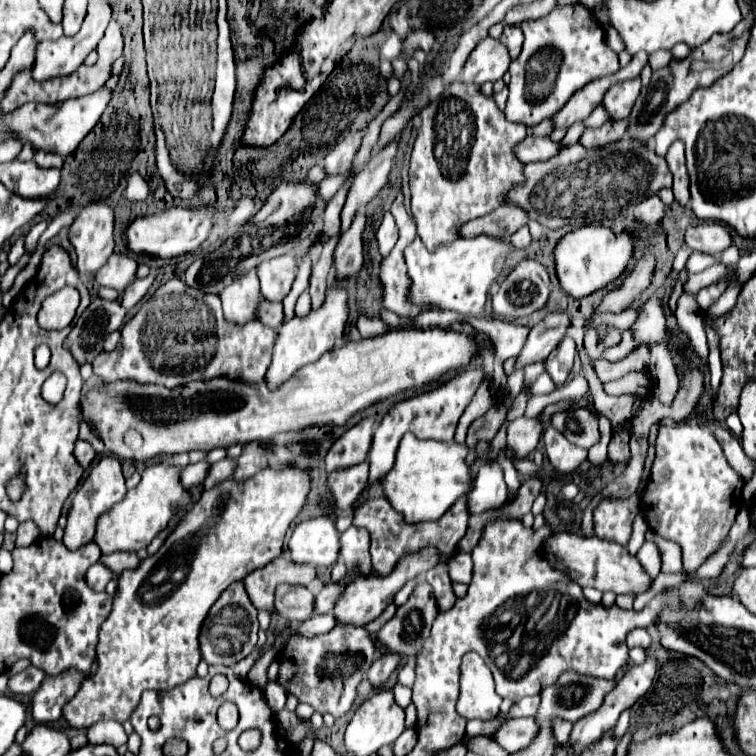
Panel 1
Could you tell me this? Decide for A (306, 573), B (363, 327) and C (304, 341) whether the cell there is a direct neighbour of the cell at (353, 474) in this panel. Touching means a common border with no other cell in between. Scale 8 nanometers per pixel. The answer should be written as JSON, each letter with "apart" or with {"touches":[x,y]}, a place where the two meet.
{"A":"apart","B":"apart","C":"apart"}

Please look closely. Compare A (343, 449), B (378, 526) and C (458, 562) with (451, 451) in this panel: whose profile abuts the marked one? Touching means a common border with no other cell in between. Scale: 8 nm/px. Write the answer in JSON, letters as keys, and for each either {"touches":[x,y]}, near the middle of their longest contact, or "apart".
{"A":"apart","B":{"touches":[421,520]},"C":"apart"}

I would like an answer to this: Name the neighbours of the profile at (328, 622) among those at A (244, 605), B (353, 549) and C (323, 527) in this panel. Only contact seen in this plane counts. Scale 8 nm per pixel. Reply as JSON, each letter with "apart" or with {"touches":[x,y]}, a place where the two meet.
{"A":"apart","B":"apart","C":"apart"}

